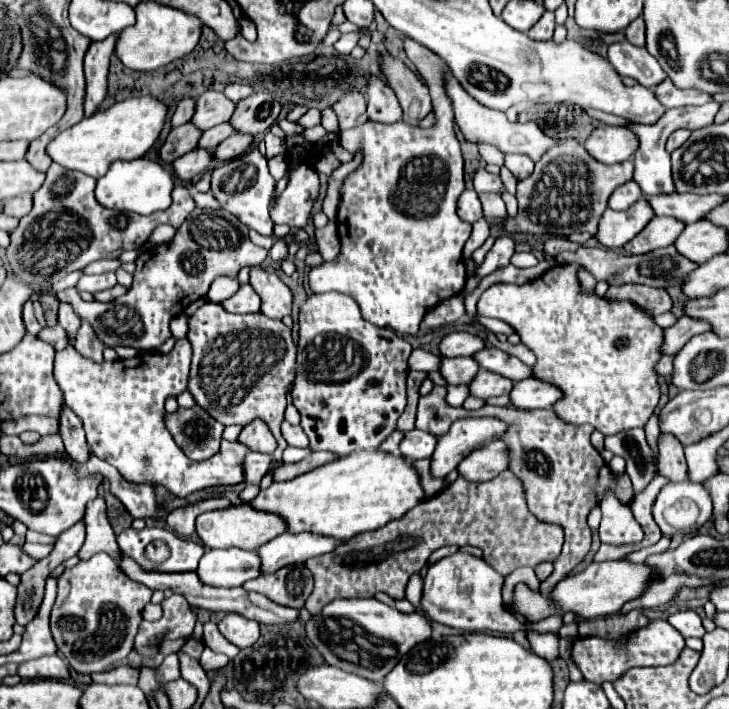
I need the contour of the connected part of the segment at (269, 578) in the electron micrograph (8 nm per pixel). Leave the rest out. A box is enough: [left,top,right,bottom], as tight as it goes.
[243,564,313,608]

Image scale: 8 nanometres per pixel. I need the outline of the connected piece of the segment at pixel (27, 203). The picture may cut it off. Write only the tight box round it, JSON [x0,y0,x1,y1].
[5,194,33,218]

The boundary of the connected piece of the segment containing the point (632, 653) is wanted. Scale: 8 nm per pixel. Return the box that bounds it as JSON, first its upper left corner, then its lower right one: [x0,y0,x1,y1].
[571,620,685,684]

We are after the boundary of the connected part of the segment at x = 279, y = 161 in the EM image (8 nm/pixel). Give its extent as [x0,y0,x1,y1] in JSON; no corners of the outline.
[269,154,288,181]

